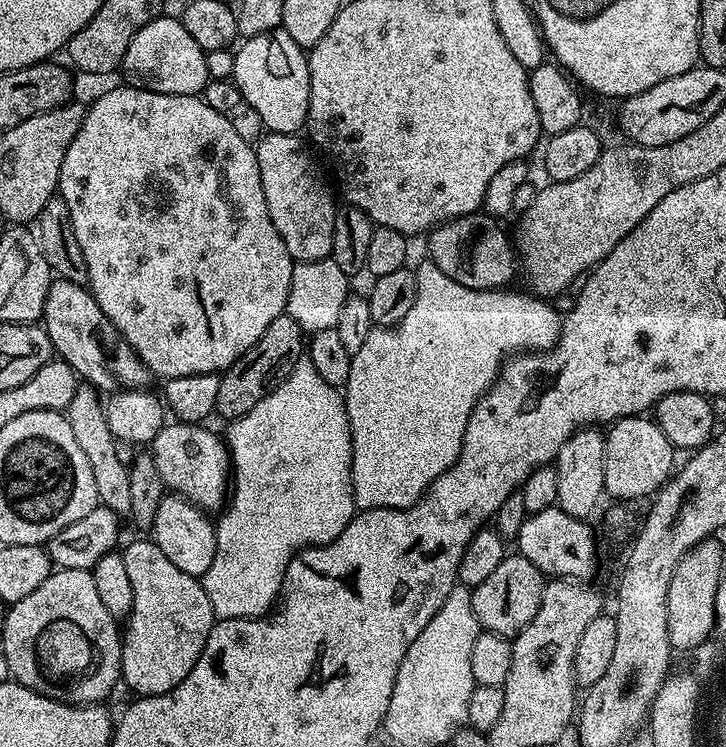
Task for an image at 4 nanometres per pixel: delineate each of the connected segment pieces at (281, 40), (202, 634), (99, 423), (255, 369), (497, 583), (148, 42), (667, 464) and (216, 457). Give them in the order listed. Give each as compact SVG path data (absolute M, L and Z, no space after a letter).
M282 27L275 28L274 31L266 34L249 36L243 43L235 49L232 71L232 80L240 91L241 98L252 107L253 114L265 124L268 132L299 133L308 123L310 106L310 70L305 49L290 38L290 34L284 32Z
M145 538L126 544L122 555L134 590L134 604L122 628L120 674L137 697L161 696L174 690L194 670L194 662L198 662L217 619L203 583L186 570L178 570L158 550L155 540Z
M81 383L76 387L76 393L72 396L67 408L64 410L74 438L78 446L85 451L89 459L90 468L93 471L95 489L98 490L98 502L105 508L114 510L117 516L126 518L130 516L131 489L127 466L122 464L116 456L115 439L109 430L109 424L105 421L104 407L100 394L88 383Z
M287 314L274 318L270 326L266 326L266 334L242 354L231 366L224 369L218 386L218 402L215 415L225 416L231 422L242 418L242 414L250 414L258 402L273 388L277 388L294 370L294 366L306 352L306 334Z
M508 554L501 564L494 569L494 574L472 589L472 605L481 629L485 632L497 632L500 636L515 637L538 614L546 577L525 556Z
M161 14L154 22L146 22L134 42L126 49L122 73L133 88L145 88L158 94L178 94L179 96L200 96L203 88L210 84L206 70L206 58L202 46L190 38L183 19L176 20L169 14Z
M647 415L627 416L615 421L607 429L604 441L606 442L604 491L609 497L612 495L616 499L613 501L628 502L624 500L640 500L648 495L651 497L659 492L673 475L677 453L666 438L666 434L662 434L662 430L656 425L655 419Z
M179 422L165 423L160 432L153 438L150 451L154 463L158 466L158 474L162 474L162 482L169 493L189 500L196 508L205 510L220 510L225 507L230 496L230 457L228 446L220 440L204 424L182 424Z

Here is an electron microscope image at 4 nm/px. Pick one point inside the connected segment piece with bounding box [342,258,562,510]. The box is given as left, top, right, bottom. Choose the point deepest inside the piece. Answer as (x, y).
(413, 385)

